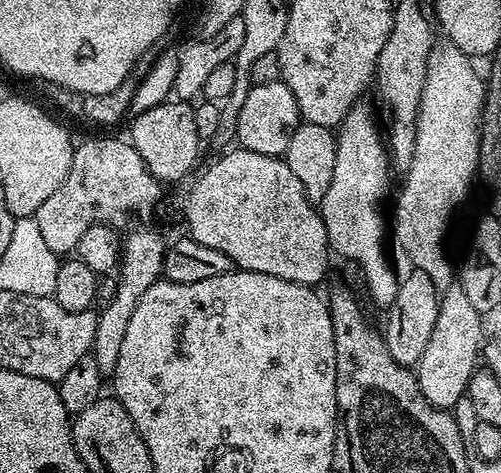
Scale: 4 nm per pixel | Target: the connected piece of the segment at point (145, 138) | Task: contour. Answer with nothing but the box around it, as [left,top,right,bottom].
[129,101,200,185]

